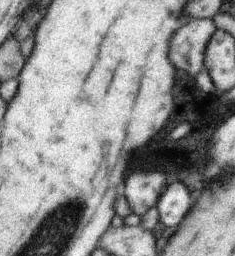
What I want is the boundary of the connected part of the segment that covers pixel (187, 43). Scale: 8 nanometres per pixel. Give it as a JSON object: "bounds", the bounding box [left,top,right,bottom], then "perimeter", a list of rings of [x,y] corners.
{"bounds":[176,20,216,74],"perimeter":[[[192,20],[180,34],[176,34],[176,66],[188,74],[198,74],[204,66],[204,52],[206,44],[216,32],[212,20]]]}

